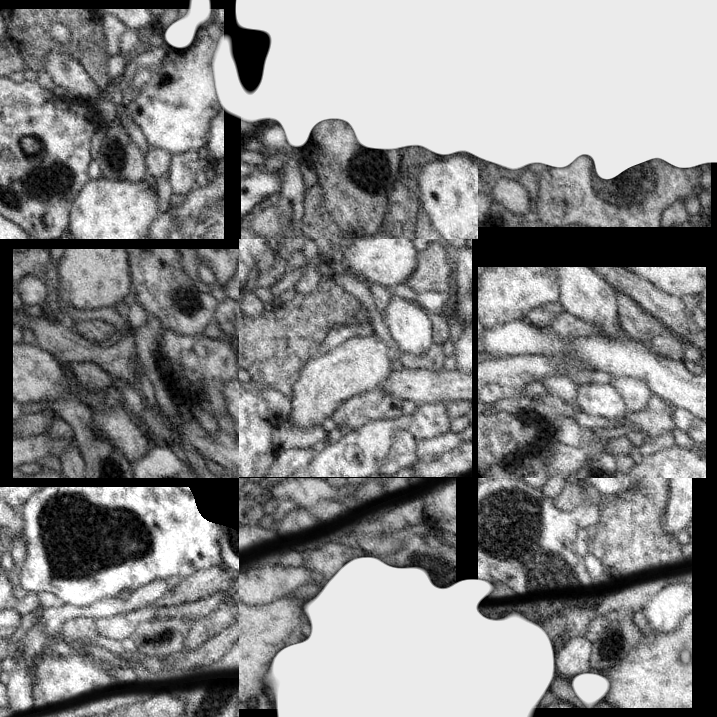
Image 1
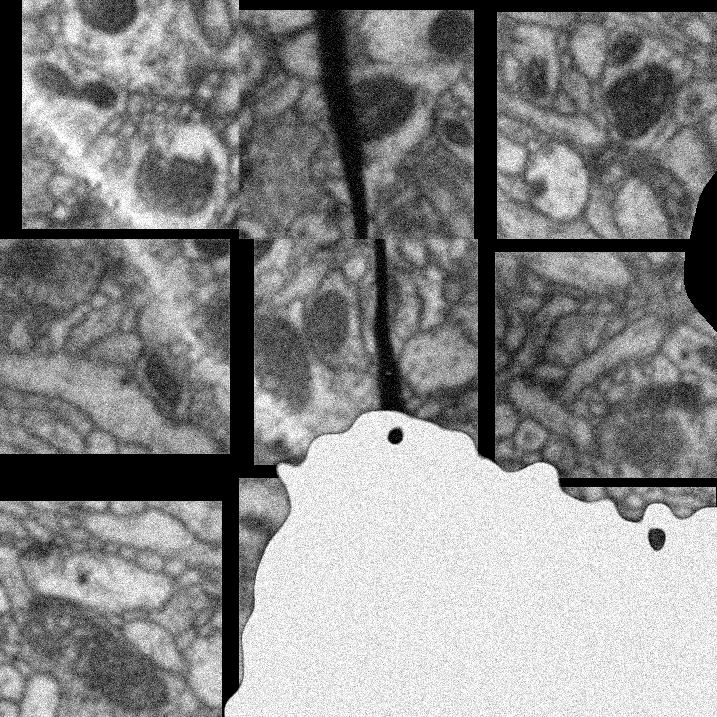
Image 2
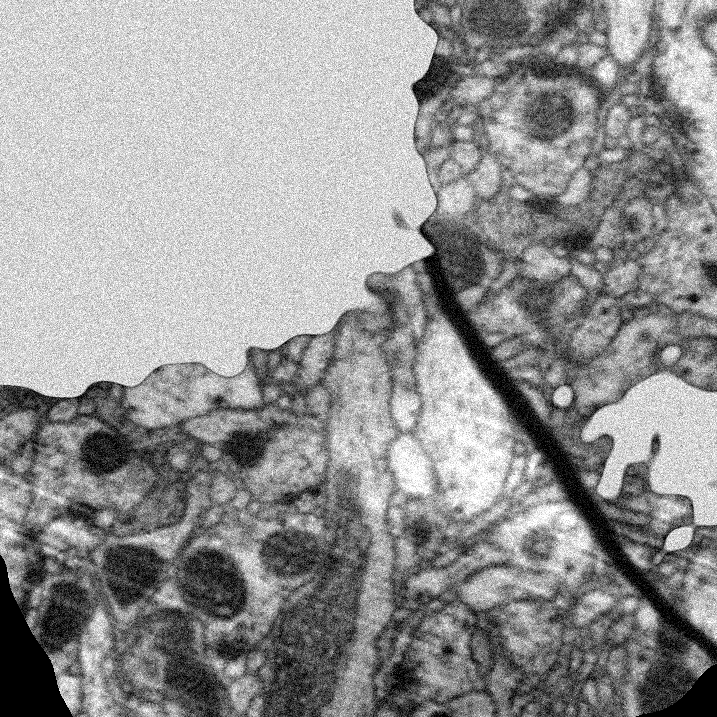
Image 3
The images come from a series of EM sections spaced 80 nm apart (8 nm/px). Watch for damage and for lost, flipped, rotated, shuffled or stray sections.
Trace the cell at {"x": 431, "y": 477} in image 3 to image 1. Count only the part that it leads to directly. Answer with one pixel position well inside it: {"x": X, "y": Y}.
{"x": 664, "y": 612}

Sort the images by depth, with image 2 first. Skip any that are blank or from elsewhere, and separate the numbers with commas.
2, 1, 3

